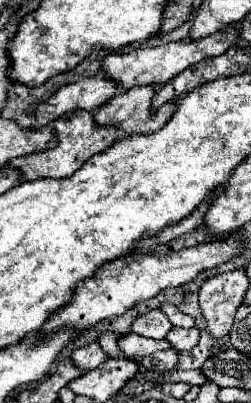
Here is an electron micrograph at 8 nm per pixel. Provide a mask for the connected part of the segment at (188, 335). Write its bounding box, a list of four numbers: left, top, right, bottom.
[166,328,200,352]

